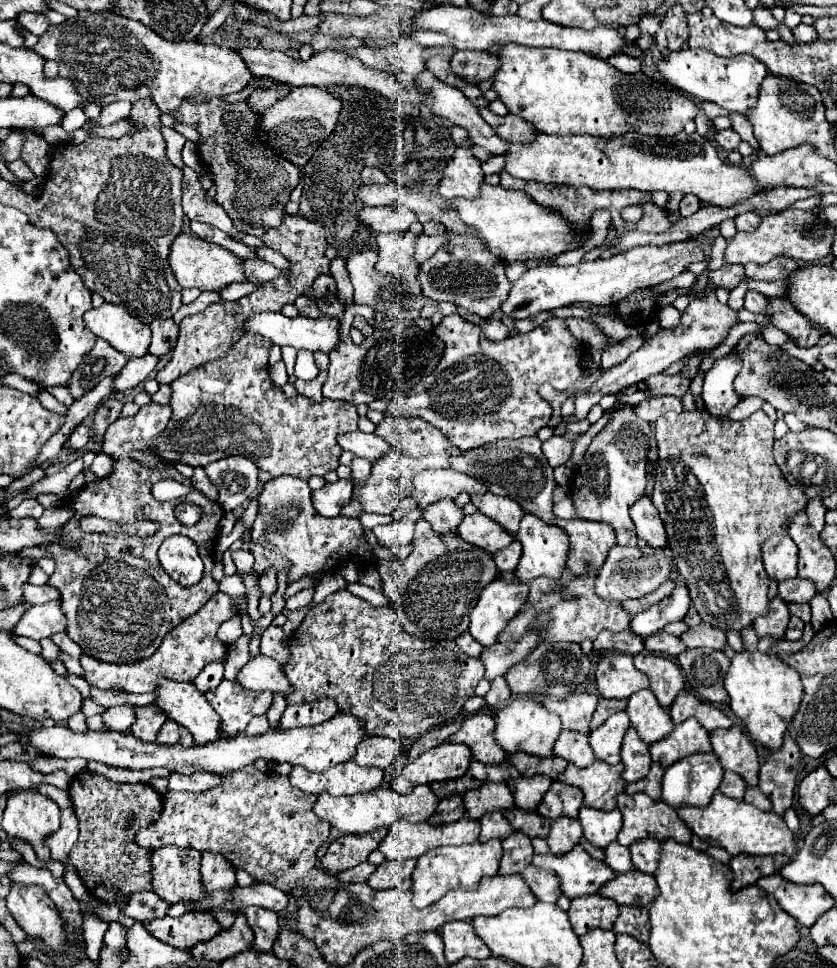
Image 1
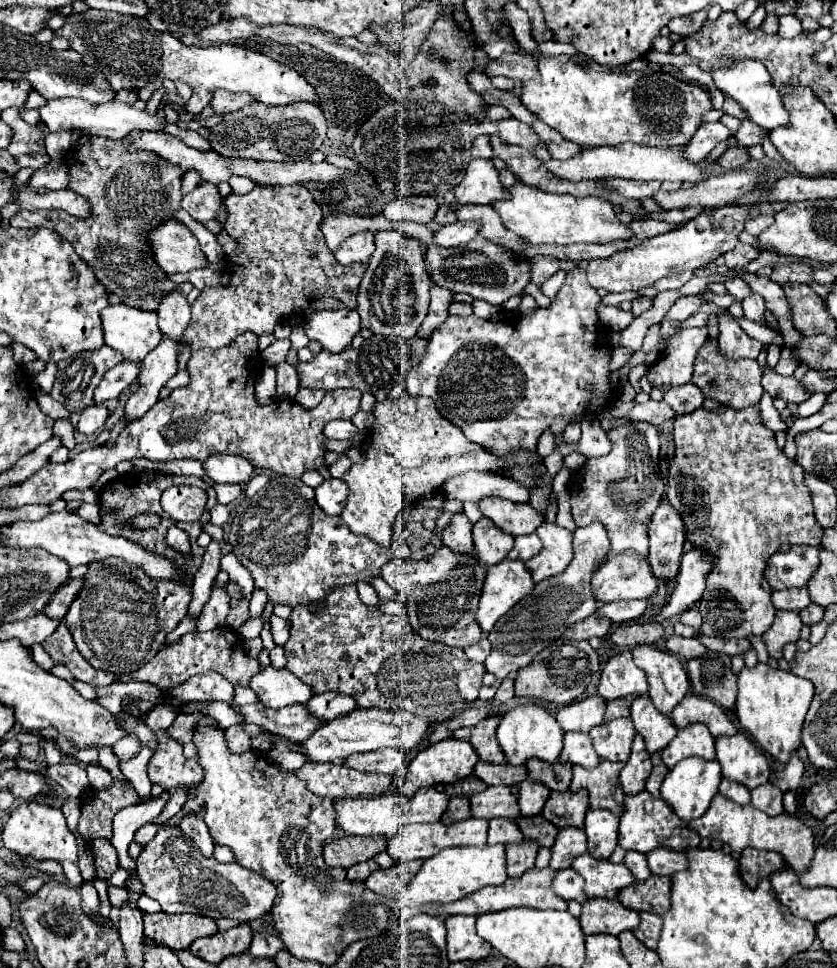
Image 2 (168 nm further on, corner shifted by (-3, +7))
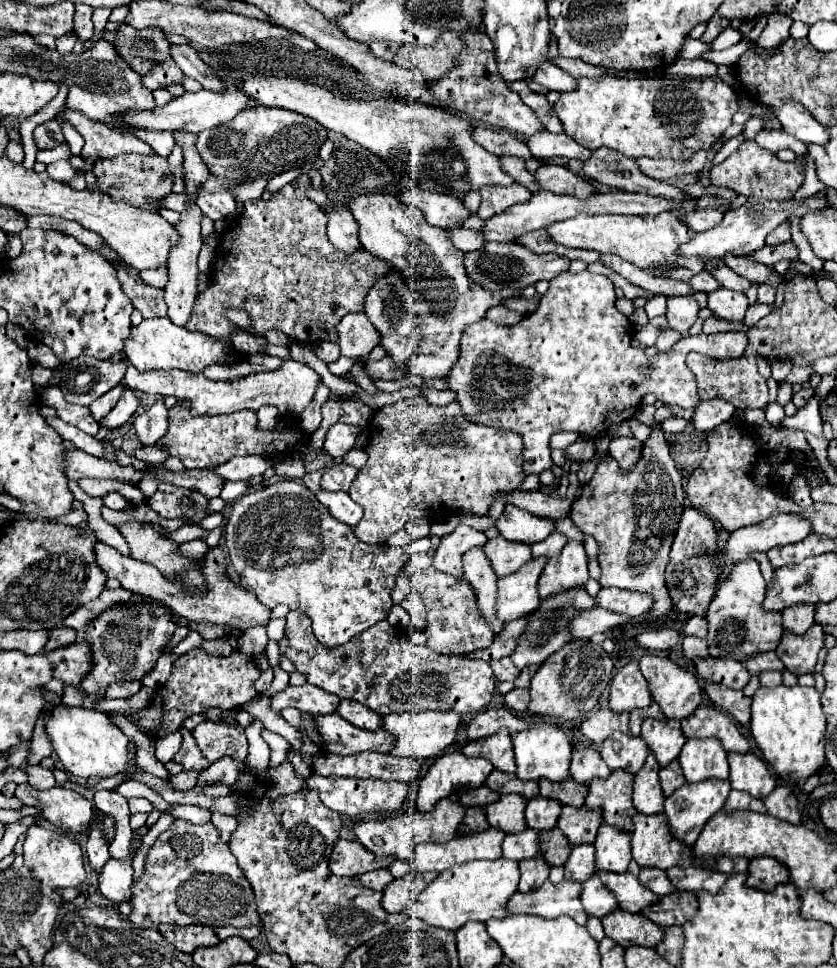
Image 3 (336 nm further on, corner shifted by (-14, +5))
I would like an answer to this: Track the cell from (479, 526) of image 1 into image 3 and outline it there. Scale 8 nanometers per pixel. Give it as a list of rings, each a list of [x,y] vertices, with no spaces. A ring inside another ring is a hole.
[[[500,534],[486,542],[484,552],[486,552],[496,576],[506,576],[506,574],[516,572],[522,564],[526,564],[532,558],[528,544],[510,542]]]

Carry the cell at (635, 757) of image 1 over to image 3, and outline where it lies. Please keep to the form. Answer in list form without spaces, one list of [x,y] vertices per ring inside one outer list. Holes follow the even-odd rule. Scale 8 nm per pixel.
[[[650,752],[642,770],[634,778],[634,806],[638,812],[656,814],[664,810],[664,794],[658,780],[660,764]]]

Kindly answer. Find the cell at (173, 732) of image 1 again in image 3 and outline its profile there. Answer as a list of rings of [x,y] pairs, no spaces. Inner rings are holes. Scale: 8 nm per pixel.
[[[200,722],[192,736],[200,748],[200,752],[210,760],[220,760],[222,756],[232,756],[236,760],[244,760],[248,754],[244,730],[230,726],[230,724],[216,724],[216,722]]]

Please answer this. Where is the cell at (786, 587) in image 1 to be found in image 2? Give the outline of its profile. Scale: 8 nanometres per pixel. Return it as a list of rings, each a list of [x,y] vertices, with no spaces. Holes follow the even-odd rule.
[[[805,586],[803,588],[791,588],[791,590],[773,592],[771,600],[773,600],[773,606],[777,610],[795,610],[795,612],[801,612],[811,602]]]

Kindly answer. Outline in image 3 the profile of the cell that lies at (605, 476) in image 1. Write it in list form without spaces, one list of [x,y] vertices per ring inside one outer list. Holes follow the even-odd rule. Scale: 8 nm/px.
[[[654,426],[642,446],[642,456],[630,472],[622,472],[618,462],[606,456],[598,464],[592,480],[582,488],[582,496],[572,504],[570,518],[584,534],[594,536],[600,544],[600,586],[618,586],[652,594],[654,606],[650,612],[662,616],[670,612],[668,608],[672,606],[664,570],[686,496],[682,490],[682,476],[670,456],[670,444],[662,428]]]

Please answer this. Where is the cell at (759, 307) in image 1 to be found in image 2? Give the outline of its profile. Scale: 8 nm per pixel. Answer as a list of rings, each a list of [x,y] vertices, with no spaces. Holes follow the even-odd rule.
[[[729,276],[725,282],[725,288],[727,288],[727,292],[729,294],[733,294],[735,298],[739,298],[739,300],[743,300],[745,296],[749,296],[751,294],[751,288],[739,278],[739,276]]]

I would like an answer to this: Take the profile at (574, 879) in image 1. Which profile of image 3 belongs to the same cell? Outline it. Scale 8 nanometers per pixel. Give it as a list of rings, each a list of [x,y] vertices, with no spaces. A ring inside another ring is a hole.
[[[596,872],[596,876],[606,884],[606,888],[614,894],[620,908],[626,912],[640,912],[648,904],[656,902],[658,896],[648,888],[642,888],[638,878],[632,872]]]

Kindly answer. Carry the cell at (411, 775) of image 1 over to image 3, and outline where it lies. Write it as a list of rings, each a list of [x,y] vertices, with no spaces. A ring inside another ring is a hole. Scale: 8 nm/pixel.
[[[460,750],[442,754],[420,780],[418,810],[430,812],[440,798],[450,796],[456,788],[482,786],[492,770],[494,766],[486,758],[468,758]]]

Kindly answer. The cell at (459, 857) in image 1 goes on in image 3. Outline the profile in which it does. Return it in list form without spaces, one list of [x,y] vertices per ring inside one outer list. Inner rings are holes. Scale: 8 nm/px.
[[[498,858],[498,860],[472,860],[466,864],[456,864],[454,868],[448,868],[446,872],[440,872],[418,896],[414,904],[414,918],[422,918],[430,926],[446,928],[446,930],[458,930],[470,920],[486,922],[490,918],[504,918],[508,916],[504,906],[510,900],[510,896],[518,890],[518,862],[510,858]]]

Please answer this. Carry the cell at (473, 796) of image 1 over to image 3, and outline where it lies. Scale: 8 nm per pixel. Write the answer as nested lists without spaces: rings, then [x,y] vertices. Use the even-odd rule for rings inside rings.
[[[506,794],[500,796],[496,804],[488,804],[484,810],[486,810],[488,824],[492,828],[500,828],[506,834],[510,834],[510,832],[526,830],[524,808],[526,808],[526,800],[522,800],[522,796]]]

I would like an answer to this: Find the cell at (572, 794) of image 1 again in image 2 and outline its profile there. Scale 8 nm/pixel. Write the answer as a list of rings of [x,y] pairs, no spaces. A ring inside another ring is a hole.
[[[567,790],[567,794],[551,792],[549,800],[545,802],[543,816],[549,822],[553,822],[557,828],[565,828],[565,826],[583,828],[587,810],[589,810],[589,798],[585,790],[579,790],[579,792]]]

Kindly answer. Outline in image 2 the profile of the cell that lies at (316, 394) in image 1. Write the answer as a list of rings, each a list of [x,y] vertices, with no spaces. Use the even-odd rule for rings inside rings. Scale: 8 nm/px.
[[[299,390],[297,396],[295,396],[295,402],[299,406],[303,406],[305,410],[311,410],[311,408],[315,408],[321,402],[323,396],[325,396],[323,390]]]

